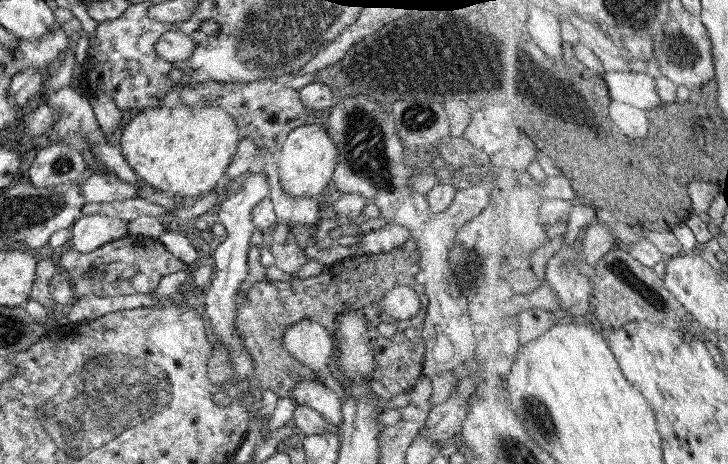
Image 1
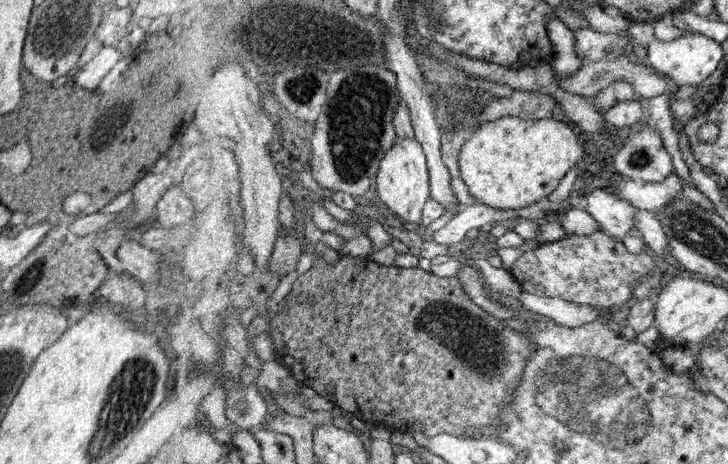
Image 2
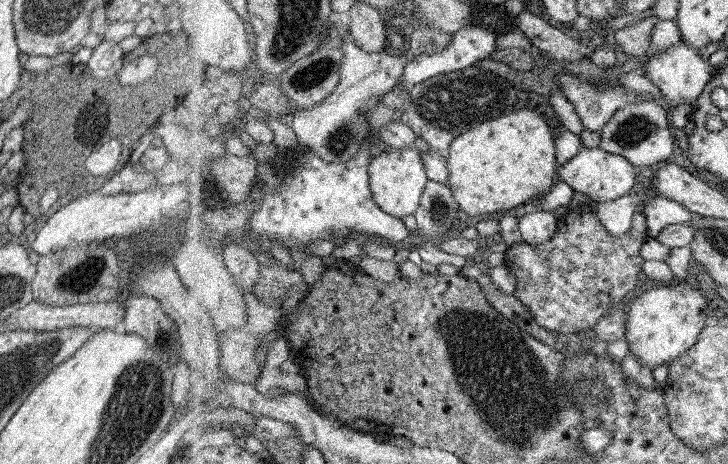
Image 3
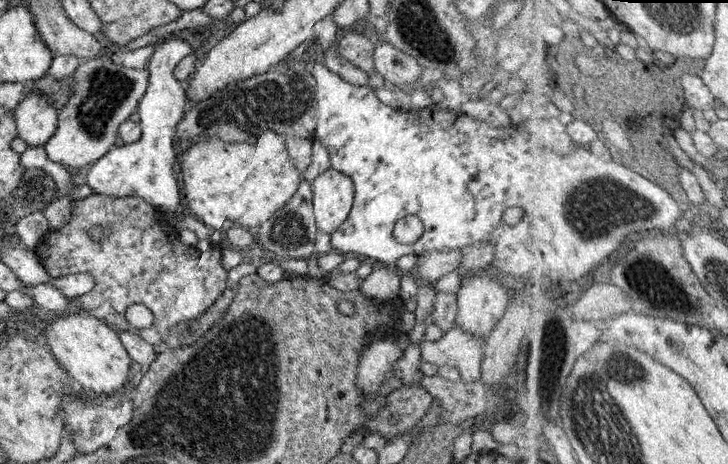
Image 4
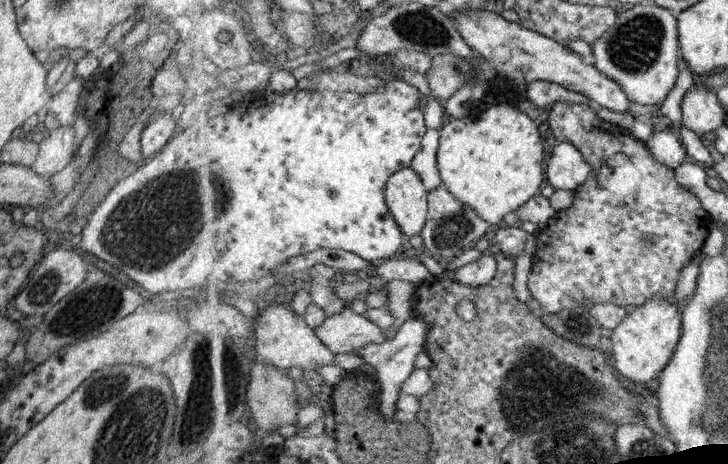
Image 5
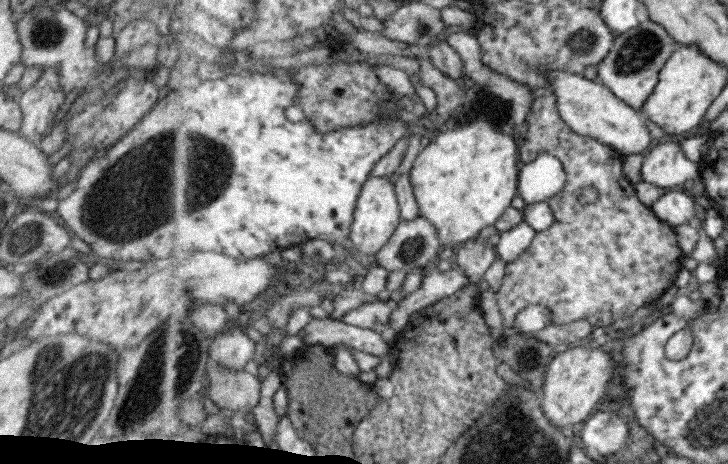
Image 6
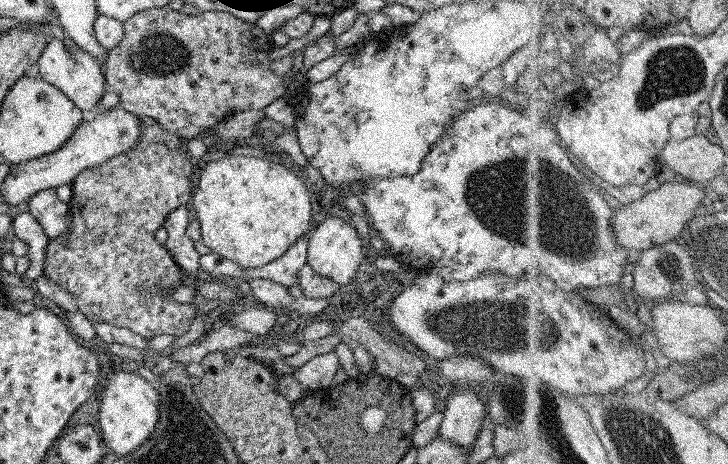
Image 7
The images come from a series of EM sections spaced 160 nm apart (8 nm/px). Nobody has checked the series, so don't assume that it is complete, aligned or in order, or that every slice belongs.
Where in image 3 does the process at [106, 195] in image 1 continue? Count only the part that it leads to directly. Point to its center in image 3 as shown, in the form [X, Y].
[673, 182]

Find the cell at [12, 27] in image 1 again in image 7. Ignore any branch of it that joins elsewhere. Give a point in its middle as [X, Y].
[54, 217]

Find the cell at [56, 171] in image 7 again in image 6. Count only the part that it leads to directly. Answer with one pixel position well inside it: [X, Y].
[591, 111]

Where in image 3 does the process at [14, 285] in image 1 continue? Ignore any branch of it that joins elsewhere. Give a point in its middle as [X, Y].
[663, 325]

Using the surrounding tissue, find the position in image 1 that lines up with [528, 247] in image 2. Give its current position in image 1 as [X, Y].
[160, 250]

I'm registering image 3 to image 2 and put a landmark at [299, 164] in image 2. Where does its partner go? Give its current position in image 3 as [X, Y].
[277, 156]

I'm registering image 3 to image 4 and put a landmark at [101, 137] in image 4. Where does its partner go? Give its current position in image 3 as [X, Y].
[623, 131]

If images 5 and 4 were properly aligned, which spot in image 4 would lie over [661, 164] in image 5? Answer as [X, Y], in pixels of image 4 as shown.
[73, 202]

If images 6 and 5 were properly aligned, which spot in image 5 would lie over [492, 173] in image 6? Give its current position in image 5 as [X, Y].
[517, 165]

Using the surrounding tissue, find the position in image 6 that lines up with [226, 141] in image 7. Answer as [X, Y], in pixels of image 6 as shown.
[493, 122]

